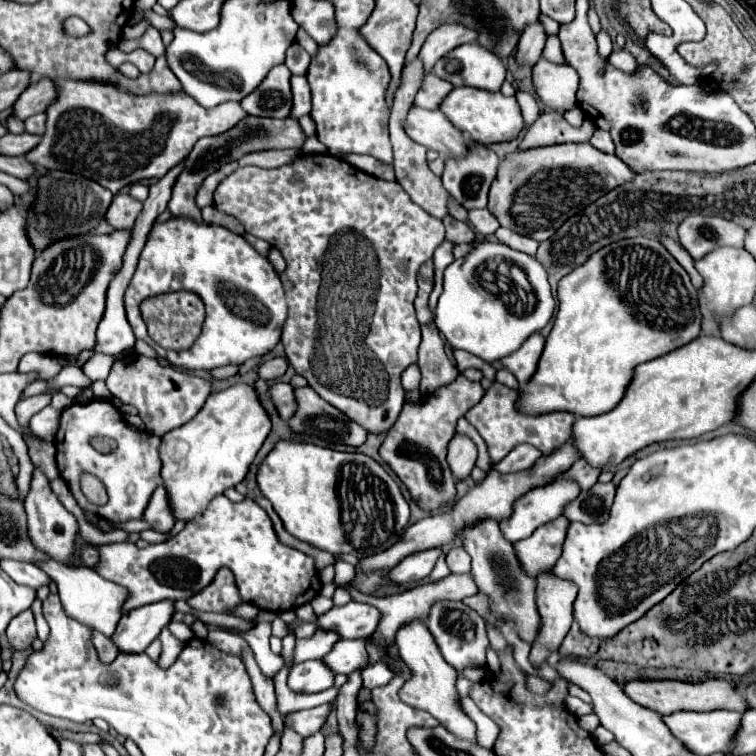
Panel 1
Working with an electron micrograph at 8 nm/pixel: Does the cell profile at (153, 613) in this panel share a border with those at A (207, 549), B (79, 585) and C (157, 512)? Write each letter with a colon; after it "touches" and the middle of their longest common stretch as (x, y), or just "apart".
A: touches (148, 603)
B: touches (117, 624)
C: apart

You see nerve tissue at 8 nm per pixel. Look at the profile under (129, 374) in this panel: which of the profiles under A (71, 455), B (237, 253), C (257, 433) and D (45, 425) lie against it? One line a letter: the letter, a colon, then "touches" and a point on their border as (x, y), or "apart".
A: touches (152, 433)
B: touches (177, 367)
C: touches (189, 419)
D: apart

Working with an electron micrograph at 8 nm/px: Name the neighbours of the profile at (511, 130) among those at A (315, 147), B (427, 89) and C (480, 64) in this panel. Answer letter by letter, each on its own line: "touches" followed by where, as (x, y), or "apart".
A: apart
B: touches (445, 97)
C: touches (477, 88)

